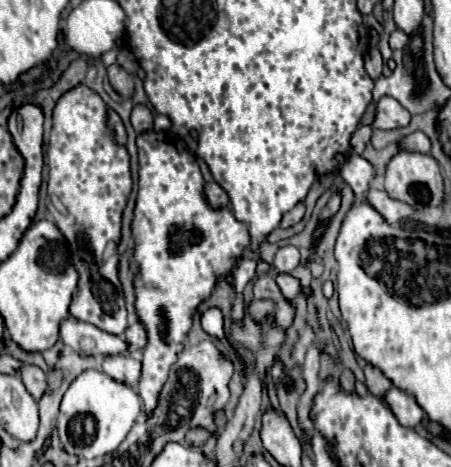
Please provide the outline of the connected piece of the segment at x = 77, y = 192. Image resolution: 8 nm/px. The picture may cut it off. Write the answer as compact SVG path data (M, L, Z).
M76 86L74 90L66 92L52 114L52 132L50 132L50 144L48 144L48 210L60 228L60 232L66 236L70 250L72 250L72 262L80 274L78 288L72 296L70 314L82 322L90 322L96 328L122 336L128 328L126 318L126 306L122 296L122 286L118 280L118 254L112 252L106 254L108 244L118 244L120 240L120 222L122 222L122 210L126 206L126 198L132 190L132 176L130 176L130 156L124 146L116 144L114 134L110 132L108 124L108 108L104 100L90 90L88 86Z

